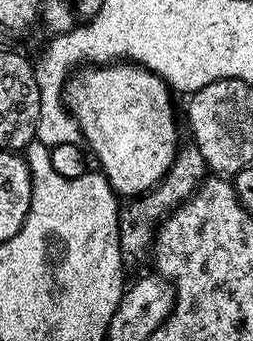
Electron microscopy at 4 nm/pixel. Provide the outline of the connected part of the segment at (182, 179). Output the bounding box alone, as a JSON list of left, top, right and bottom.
[119,145,209,265]

